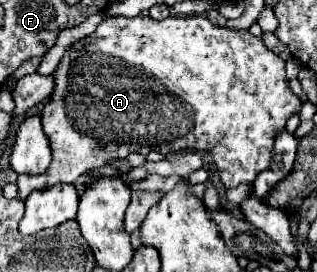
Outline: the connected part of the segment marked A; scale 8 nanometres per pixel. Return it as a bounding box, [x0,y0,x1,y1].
[17,17,301,201]

